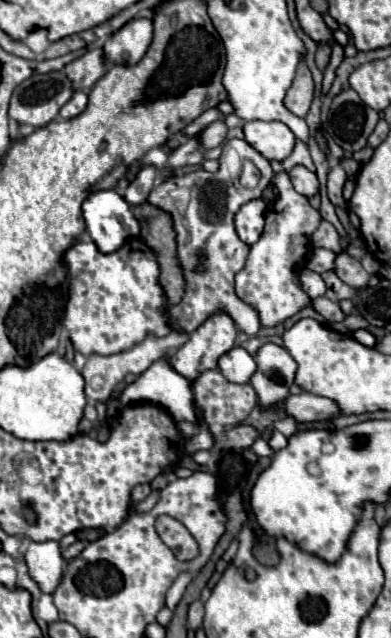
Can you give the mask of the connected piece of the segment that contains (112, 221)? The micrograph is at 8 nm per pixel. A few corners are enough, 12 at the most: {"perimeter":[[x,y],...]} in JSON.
{"perimeter":[[114,189],[82,205],[90,239],[114,253],[140,225]]}

